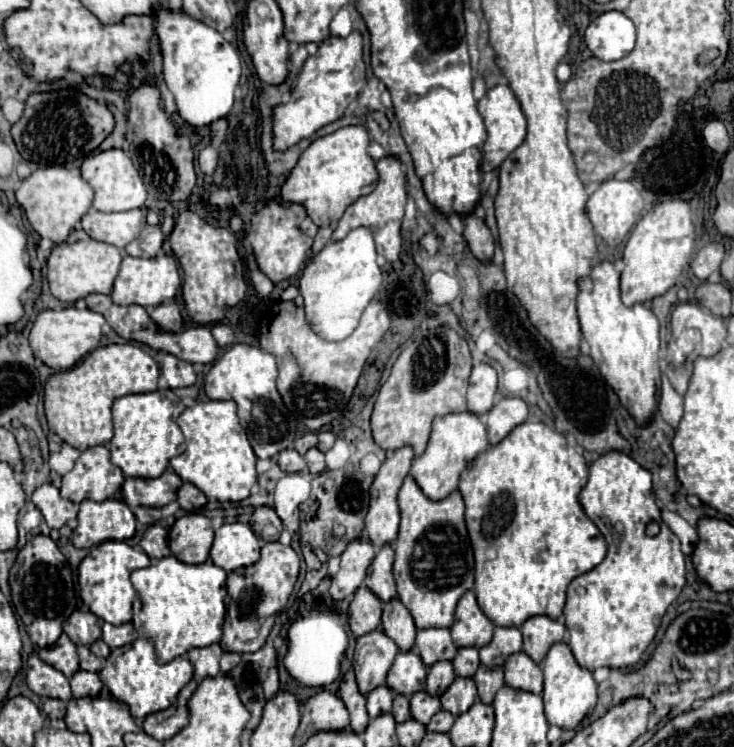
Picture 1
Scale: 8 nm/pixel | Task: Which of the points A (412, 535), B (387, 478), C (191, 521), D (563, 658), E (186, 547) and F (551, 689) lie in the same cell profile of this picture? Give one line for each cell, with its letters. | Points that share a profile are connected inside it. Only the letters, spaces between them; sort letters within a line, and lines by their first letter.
A
B
C E
D F

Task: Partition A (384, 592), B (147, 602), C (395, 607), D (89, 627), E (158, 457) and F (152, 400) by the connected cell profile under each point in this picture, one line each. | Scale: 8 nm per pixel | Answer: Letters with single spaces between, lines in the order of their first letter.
A
B
C
D
E F

